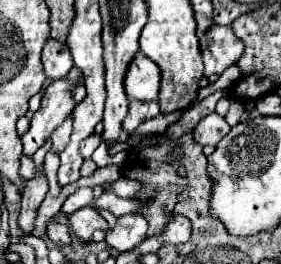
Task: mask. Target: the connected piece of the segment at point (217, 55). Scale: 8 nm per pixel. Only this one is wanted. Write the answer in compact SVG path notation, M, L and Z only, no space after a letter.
M213 24L201 38L205 74L221 74L243 54L243 44L233 36L231 26Z

